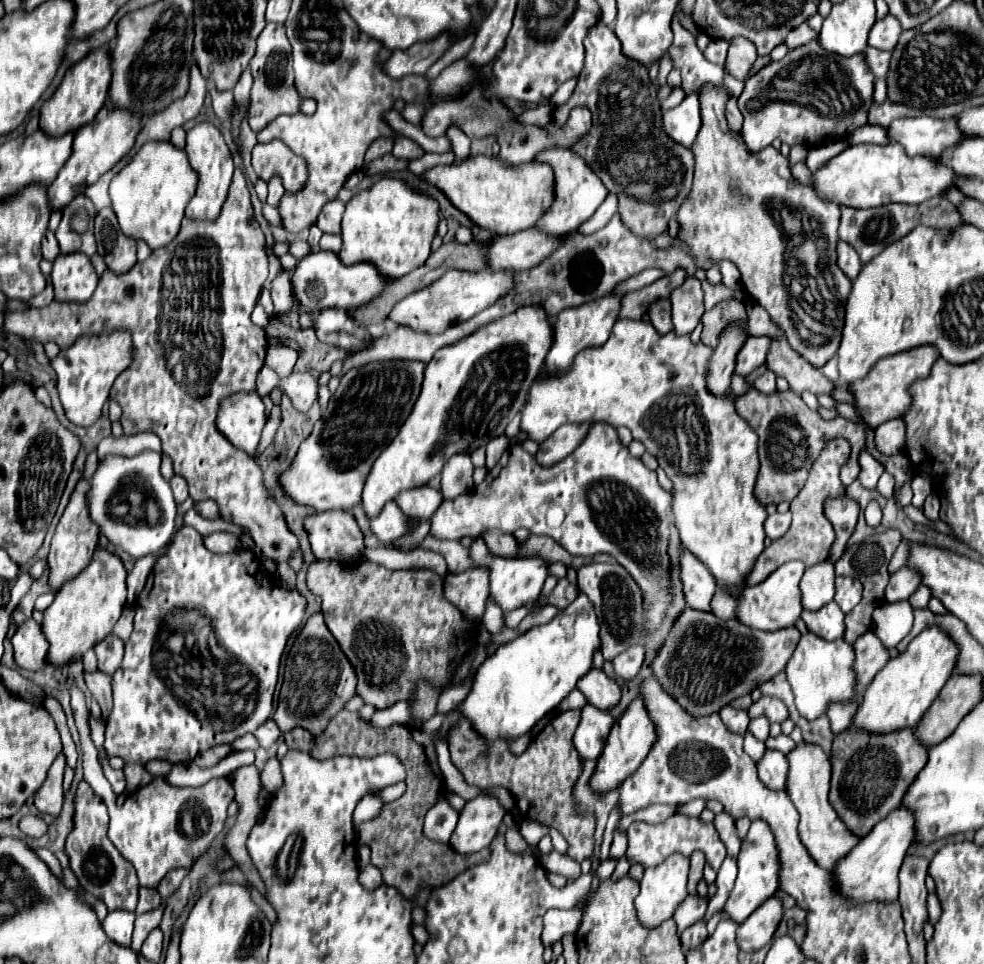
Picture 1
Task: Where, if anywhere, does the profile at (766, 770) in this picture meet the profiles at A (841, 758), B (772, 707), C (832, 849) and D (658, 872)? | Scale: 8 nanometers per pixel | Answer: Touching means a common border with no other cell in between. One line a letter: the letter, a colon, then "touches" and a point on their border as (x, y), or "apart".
A: apart
B: apart
C: touches (788, 772)
D: apart

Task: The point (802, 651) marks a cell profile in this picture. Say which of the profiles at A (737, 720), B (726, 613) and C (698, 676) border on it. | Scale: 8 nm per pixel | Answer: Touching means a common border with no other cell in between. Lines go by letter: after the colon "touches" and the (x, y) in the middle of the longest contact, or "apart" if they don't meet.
A: apart
B: apart
C: touches (792, 653)

